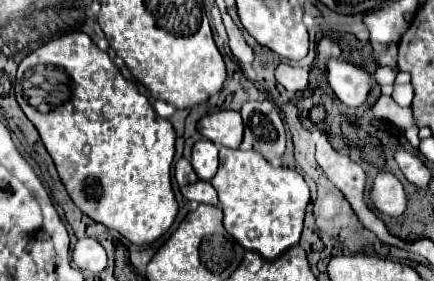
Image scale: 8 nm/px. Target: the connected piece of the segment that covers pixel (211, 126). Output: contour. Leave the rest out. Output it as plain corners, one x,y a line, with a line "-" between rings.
217,111
217,113
205,115
197,123
197,131
213,143
221,143
229,149
237,149
243,139
241,113
239,111

